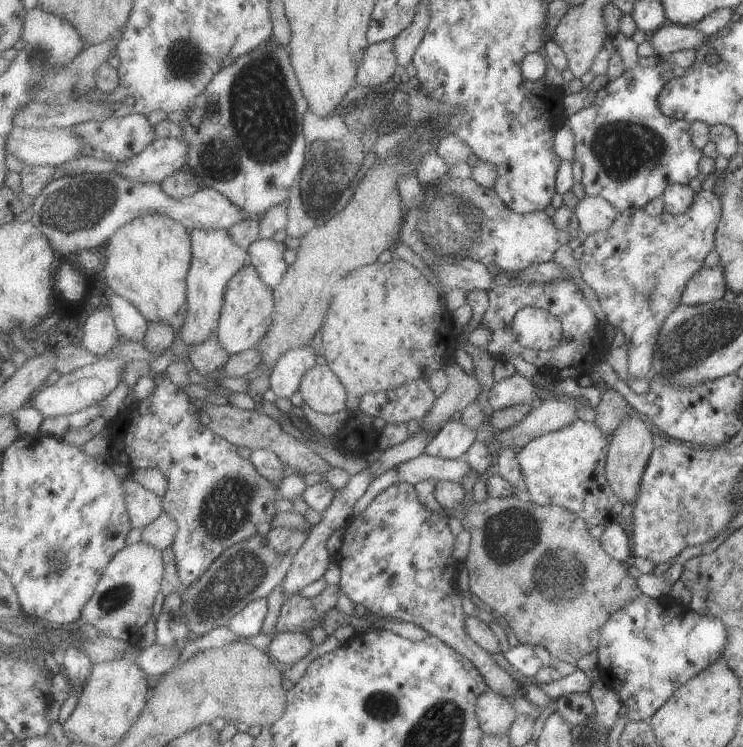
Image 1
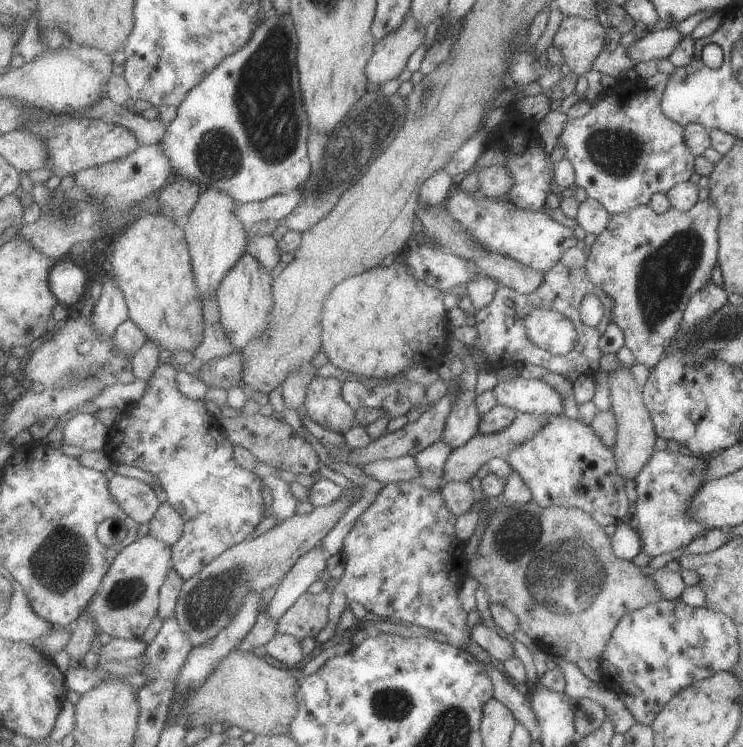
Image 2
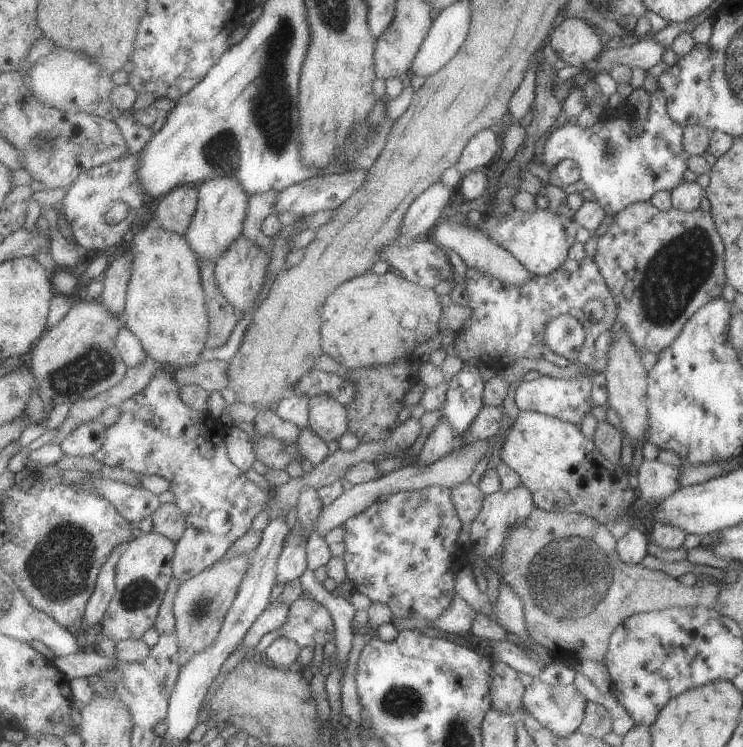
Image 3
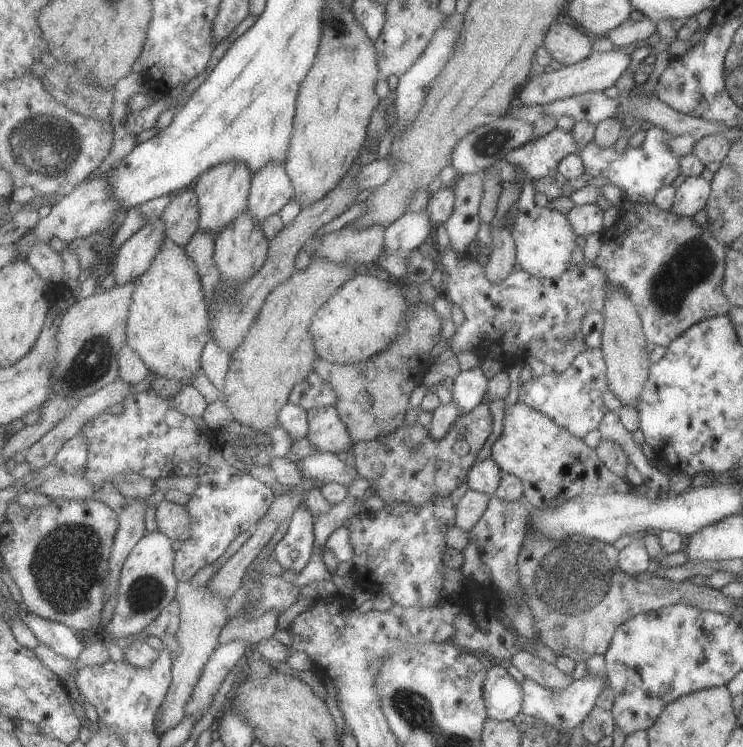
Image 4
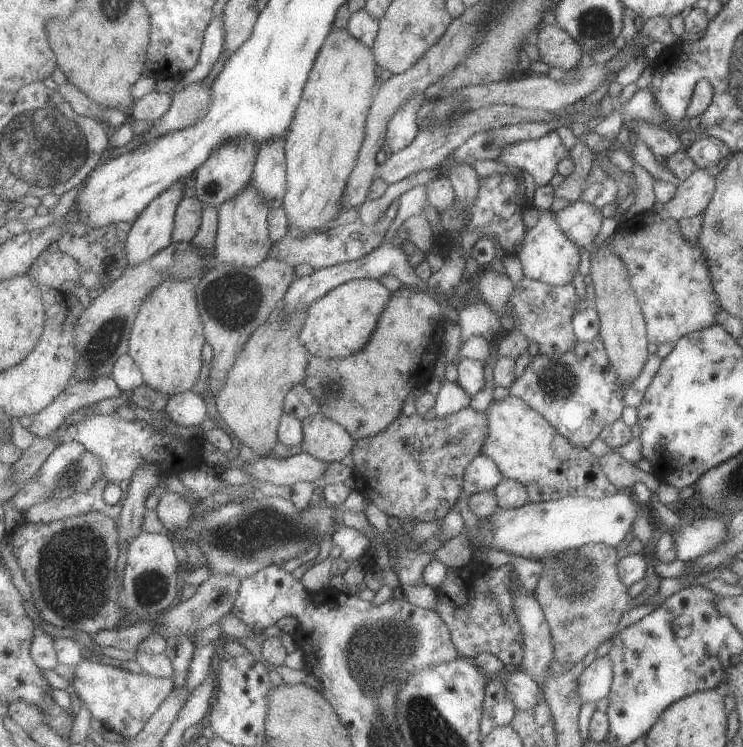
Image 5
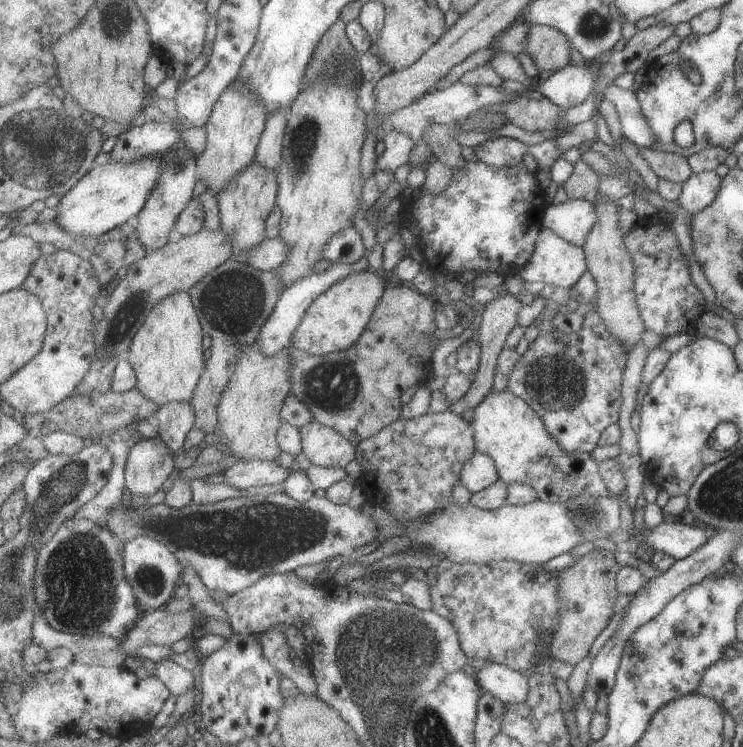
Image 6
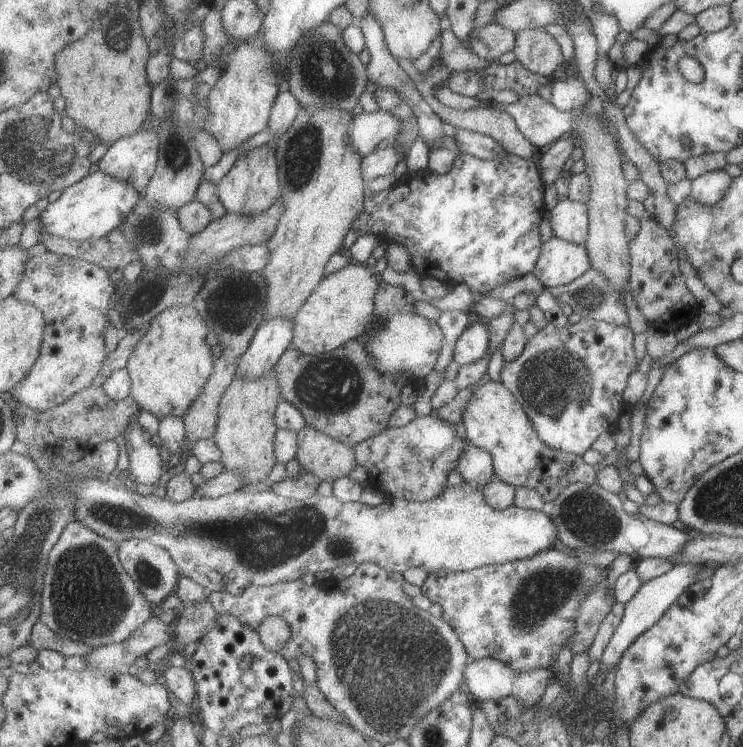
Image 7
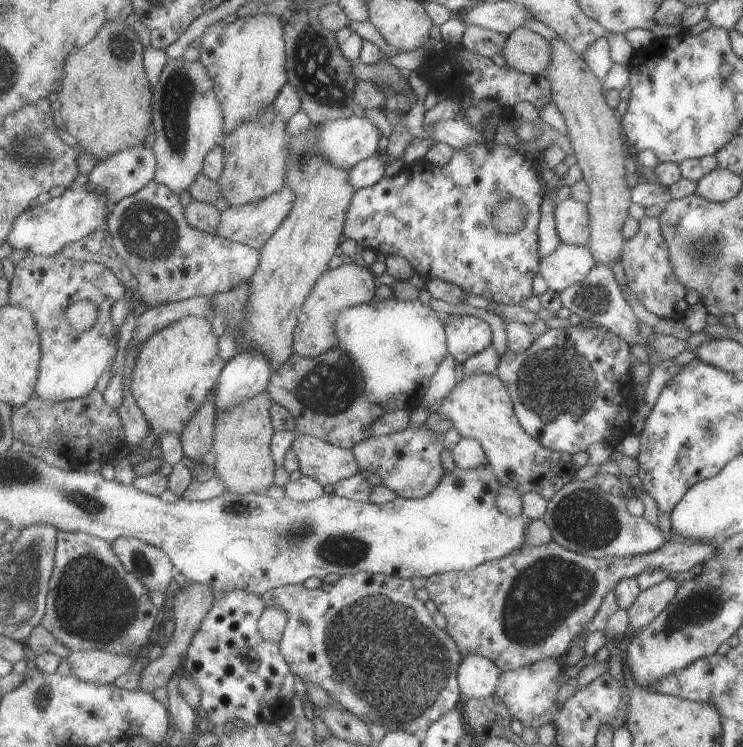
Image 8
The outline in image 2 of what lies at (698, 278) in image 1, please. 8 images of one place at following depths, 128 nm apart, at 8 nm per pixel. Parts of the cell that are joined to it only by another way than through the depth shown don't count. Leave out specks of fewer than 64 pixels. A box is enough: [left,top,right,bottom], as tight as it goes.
[680,282,727,333]

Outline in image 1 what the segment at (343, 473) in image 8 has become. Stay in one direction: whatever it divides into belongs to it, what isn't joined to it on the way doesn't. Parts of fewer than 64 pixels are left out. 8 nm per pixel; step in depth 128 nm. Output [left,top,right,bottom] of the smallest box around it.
[300,363,348,414]

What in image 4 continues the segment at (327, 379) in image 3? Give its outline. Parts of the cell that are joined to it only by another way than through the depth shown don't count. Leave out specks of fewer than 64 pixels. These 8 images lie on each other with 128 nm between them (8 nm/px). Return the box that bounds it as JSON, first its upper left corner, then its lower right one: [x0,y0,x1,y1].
[289,370,337,412]

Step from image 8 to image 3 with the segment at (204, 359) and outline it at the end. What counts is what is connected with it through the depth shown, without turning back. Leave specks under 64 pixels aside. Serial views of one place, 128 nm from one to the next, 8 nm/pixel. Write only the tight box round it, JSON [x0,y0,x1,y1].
[126,222,210,369]

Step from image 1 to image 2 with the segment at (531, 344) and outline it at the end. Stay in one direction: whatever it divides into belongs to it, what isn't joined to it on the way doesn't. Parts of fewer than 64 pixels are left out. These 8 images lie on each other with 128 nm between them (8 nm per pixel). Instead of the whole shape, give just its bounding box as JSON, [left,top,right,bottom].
[524,307,580,355]

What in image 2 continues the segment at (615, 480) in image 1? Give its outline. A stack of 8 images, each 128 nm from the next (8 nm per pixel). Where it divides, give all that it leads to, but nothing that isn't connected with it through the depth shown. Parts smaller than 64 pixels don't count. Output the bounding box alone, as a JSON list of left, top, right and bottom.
[608,367,656,479]

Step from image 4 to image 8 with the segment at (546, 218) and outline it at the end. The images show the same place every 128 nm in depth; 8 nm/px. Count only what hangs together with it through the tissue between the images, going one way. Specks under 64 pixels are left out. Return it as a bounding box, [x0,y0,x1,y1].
[540,242,596,292]

